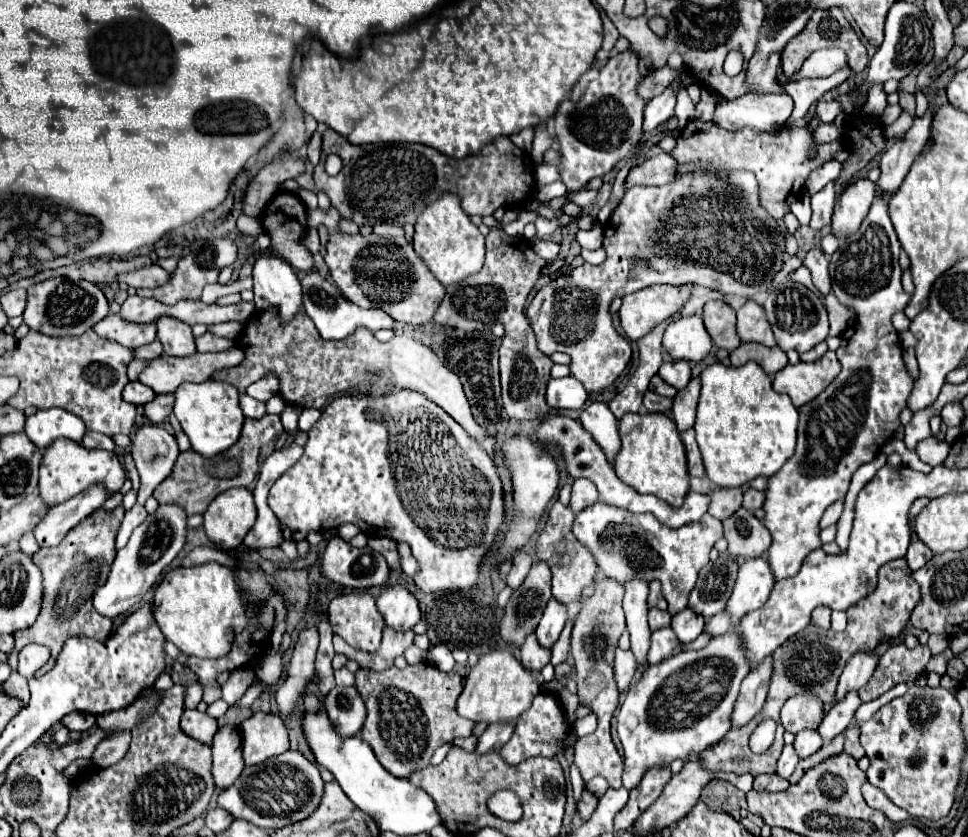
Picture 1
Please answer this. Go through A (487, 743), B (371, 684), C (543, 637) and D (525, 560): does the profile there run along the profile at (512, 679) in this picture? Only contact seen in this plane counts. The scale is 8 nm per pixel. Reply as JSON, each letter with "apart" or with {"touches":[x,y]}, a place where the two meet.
{"A":{"touches":[501,722]},"B":{"touches":[455,705]},"C":"apart","D":"apart"}

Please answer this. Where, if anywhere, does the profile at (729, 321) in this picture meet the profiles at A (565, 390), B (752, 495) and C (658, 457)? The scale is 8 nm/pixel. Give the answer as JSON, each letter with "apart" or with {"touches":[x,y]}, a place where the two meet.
{"A":"apart","B":"apart","C":"apart"}

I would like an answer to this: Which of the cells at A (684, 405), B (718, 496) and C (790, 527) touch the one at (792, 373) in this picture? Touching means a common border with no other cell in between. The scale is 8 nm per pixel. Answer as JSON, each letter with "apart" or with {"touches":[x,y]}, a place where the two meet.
{"A":"apart","B":"apart","C":{"touches":[829,385]}}

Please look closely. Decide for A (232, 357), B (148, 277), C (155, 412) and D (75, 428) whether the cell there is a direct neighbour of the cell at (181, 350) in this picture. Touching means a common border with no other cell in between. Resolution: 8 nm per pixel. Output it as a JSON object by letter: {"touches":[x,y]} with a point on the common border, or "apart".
{"A":{"touches":[179,356]},"B":"apart","C":"apart","D":"apart"}

